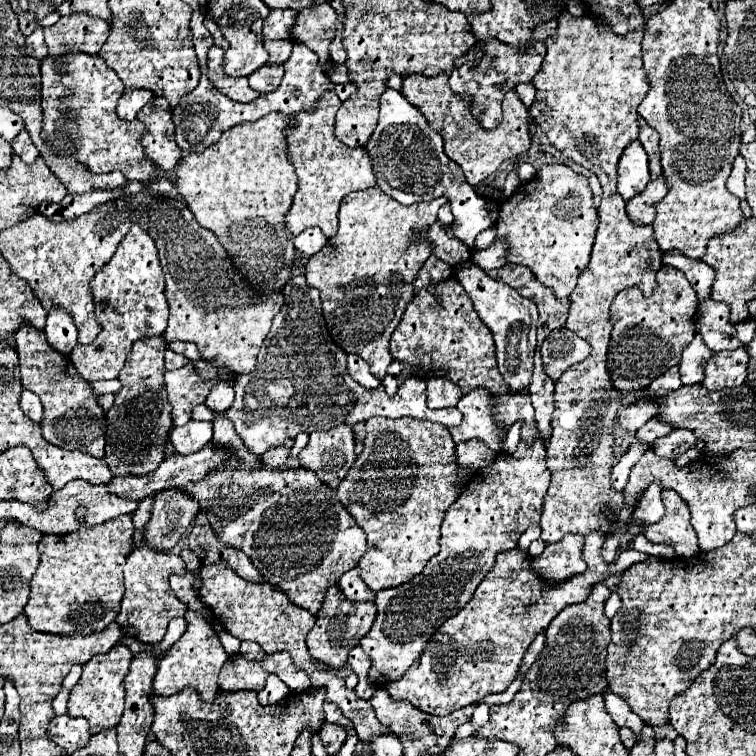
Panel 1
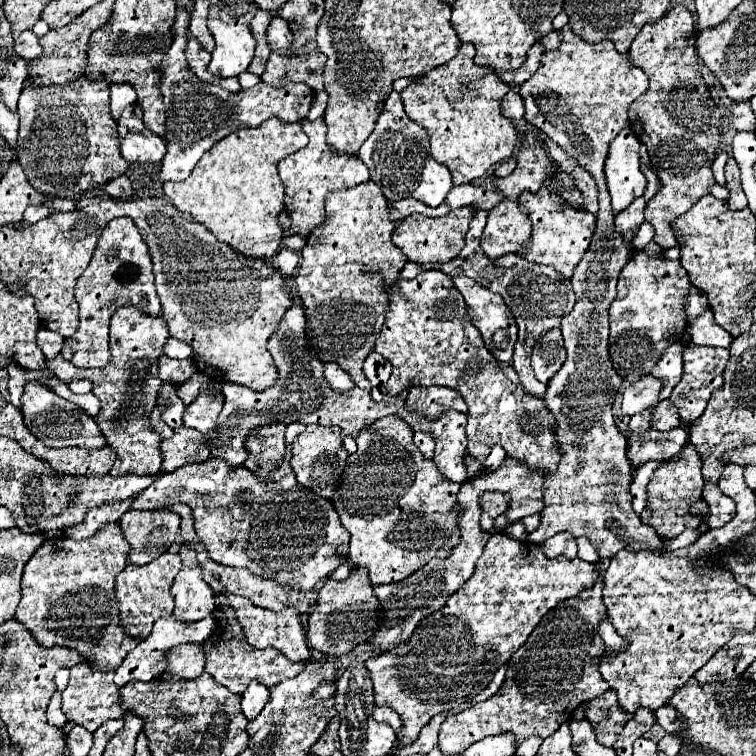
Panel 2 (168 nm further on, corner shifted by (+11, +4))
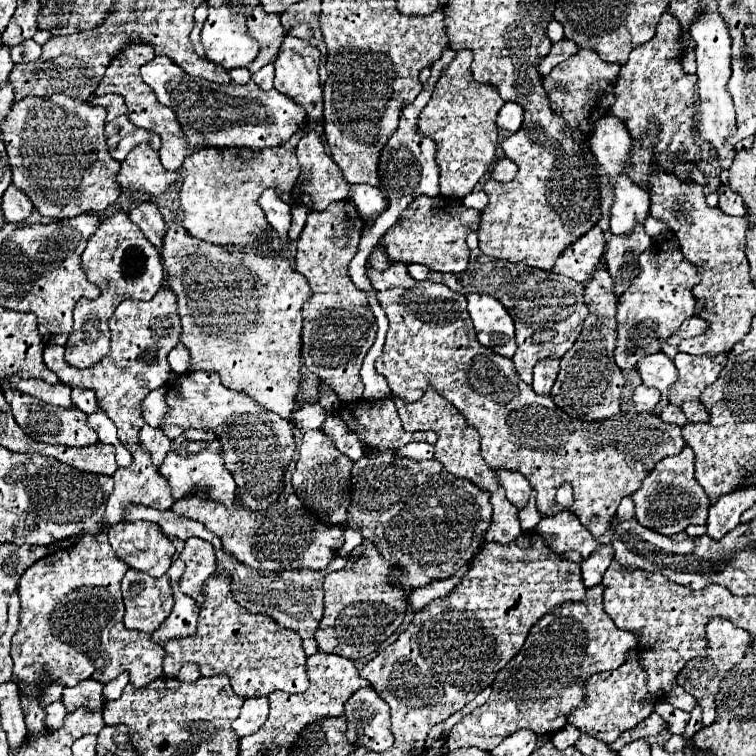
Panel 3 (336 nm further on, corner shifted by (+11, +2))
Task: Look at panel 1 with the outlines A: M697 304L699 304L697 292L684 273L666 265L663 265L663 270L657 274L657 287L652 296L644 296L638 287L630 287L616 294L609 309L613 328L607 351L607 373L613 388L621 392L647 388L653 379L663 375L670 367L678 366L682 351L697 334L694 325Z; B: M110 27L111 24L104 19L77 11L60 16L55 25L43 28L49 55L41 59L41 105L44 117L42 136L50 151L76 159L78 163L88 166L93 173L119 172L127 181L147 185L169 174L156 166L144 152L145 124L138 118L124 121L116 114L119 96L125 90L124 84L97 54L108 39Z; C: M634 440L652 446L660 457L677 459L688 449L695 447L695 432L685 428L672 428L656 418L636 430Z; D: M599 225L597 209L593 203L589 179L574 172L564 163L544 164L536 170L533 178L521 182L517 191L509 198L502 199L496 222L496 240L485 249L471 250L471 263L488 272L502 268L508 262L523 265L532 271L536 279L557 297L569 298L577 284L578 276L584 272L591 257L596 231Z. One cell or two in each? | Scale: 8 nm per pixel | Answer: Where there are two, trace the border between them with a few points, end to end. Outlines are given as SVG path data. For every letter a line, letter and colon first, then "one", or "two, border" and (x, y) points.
A: one
B: two, border (96, 54), (81, 50), (71, 50), (58, 58), (49, 55)
C: two, border (673, 428), (668, 434), (656, 438), (650, 444)
D: two, border (496, 240), (501, 240), (506, 245), (505, 256), (508, 261)

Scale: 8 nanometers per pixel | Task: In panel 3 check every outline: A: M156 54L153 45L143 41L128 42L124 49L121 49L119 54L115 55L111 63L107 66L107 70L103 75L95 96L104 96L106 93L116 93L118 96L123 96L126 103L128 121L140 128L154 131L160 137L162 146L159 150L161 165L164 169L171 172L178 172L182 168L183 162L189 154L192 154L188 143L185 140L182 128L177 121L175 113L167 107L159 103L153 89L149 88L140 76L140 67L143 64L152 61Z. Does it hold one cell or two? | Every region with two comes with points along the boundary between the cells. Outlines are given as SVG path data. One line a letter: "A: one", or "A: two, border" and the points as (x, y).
A: one

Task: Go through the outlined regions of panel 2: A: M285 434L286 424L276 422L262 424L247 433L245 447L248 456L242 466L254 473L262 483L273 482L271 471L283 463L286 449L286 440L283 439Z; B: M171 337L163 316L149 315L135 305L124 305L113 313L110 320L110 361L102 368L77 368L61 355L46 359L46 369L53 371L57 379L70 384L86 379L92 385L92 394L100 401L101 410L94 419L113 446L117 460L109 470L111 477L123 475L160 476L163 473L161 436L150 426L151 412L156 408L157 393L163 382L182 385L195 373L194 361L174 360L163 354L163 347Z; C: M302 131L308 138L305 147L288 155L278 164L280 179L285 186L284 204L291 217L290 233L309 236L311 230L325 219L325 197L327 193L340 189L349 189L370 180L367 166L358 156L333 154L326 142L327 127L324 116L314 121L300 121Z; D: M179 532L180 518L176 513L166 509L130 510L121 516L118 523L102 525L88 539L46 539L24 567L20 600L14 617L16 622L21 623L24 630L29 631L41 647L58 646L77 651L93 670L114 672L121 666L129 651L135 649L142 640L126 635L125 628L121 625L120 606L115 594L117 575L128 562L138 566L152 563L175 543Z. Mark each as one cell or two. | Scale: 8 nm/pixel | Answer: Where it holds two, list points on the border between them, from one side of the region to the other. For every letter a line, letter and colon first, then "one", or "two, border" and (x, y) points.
A: one
B: two, border (163, 354), (158, 359), (157, 374), (164, 381)
C: one
D: two, border (118, 523), (122, 537), (129, 548), (128, 561)

